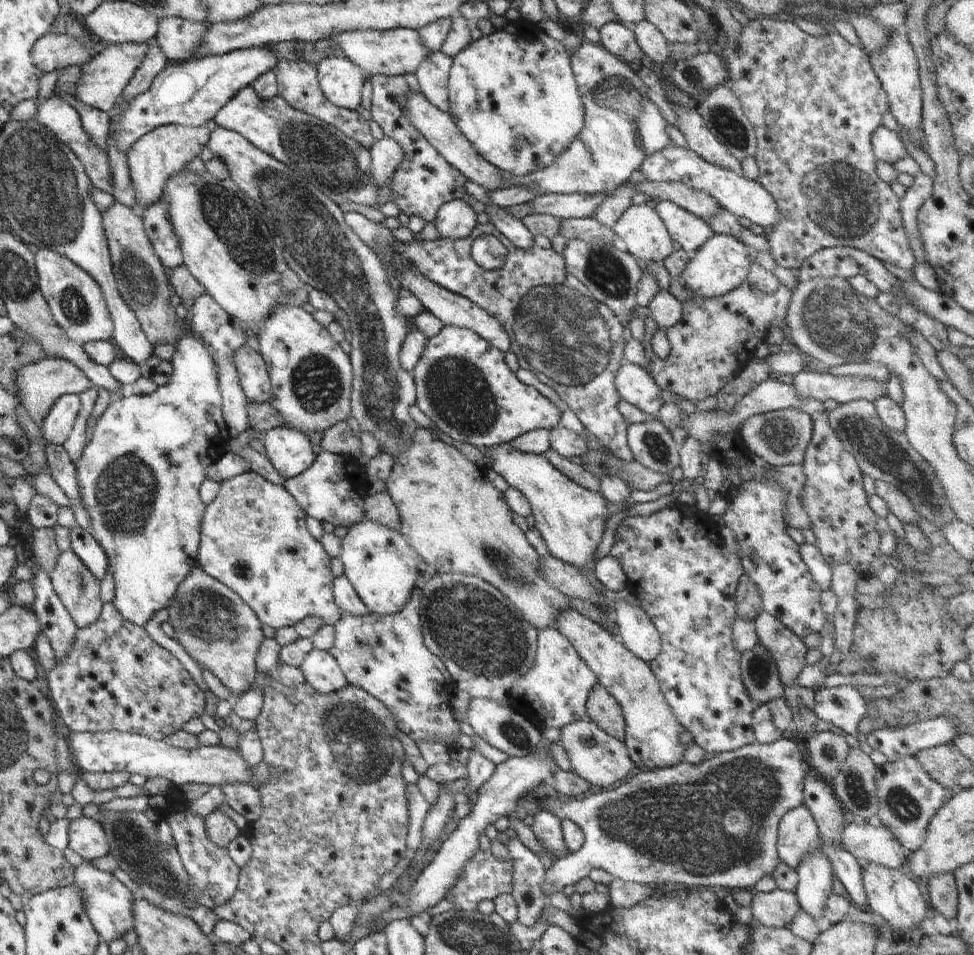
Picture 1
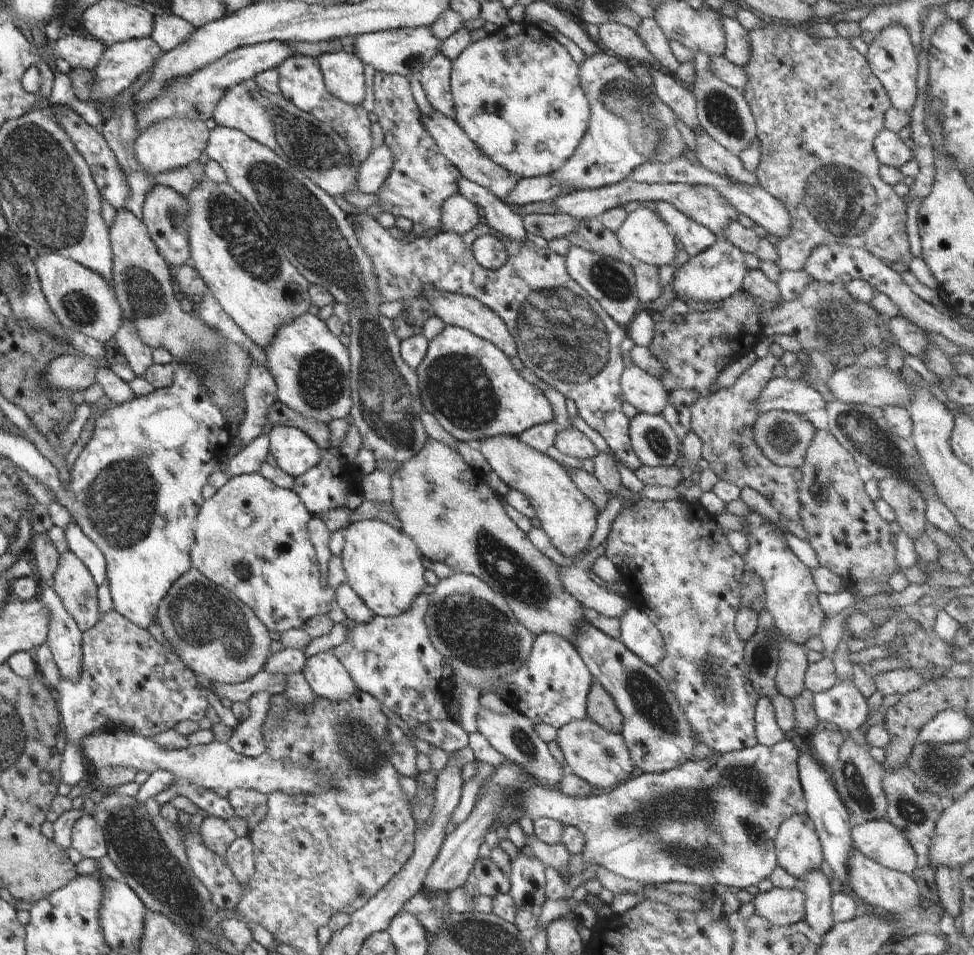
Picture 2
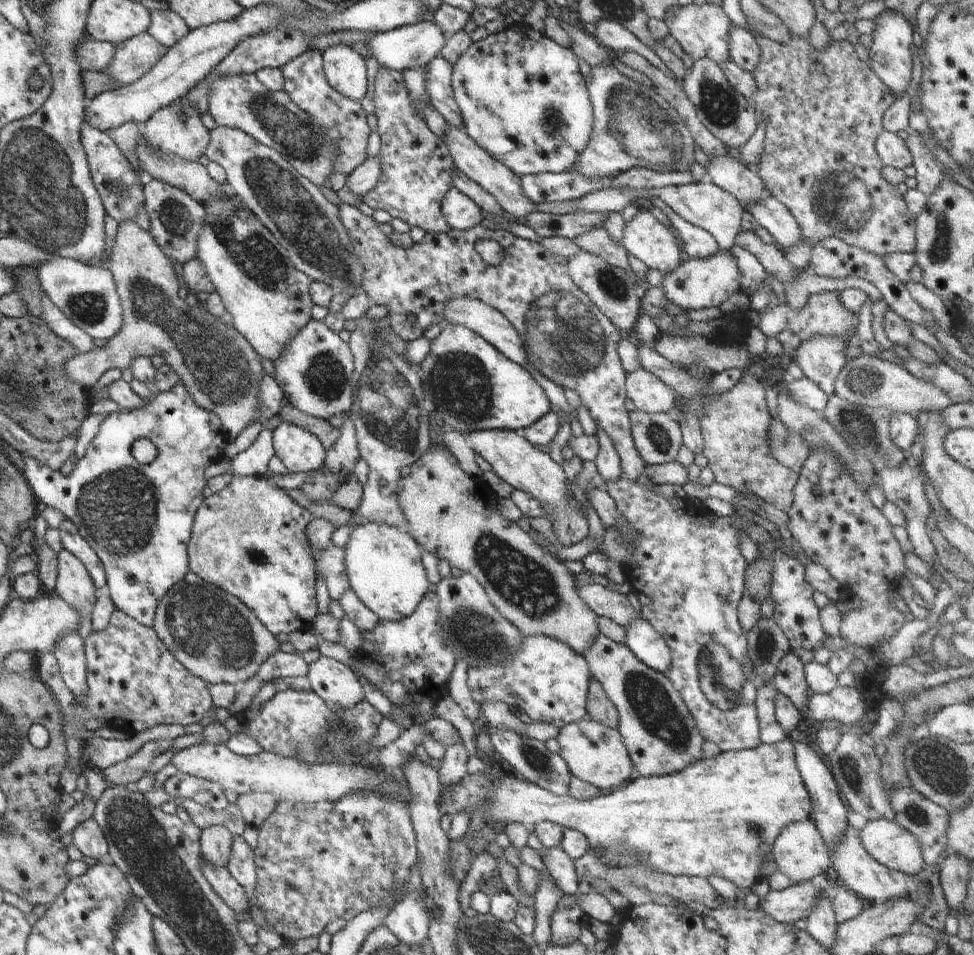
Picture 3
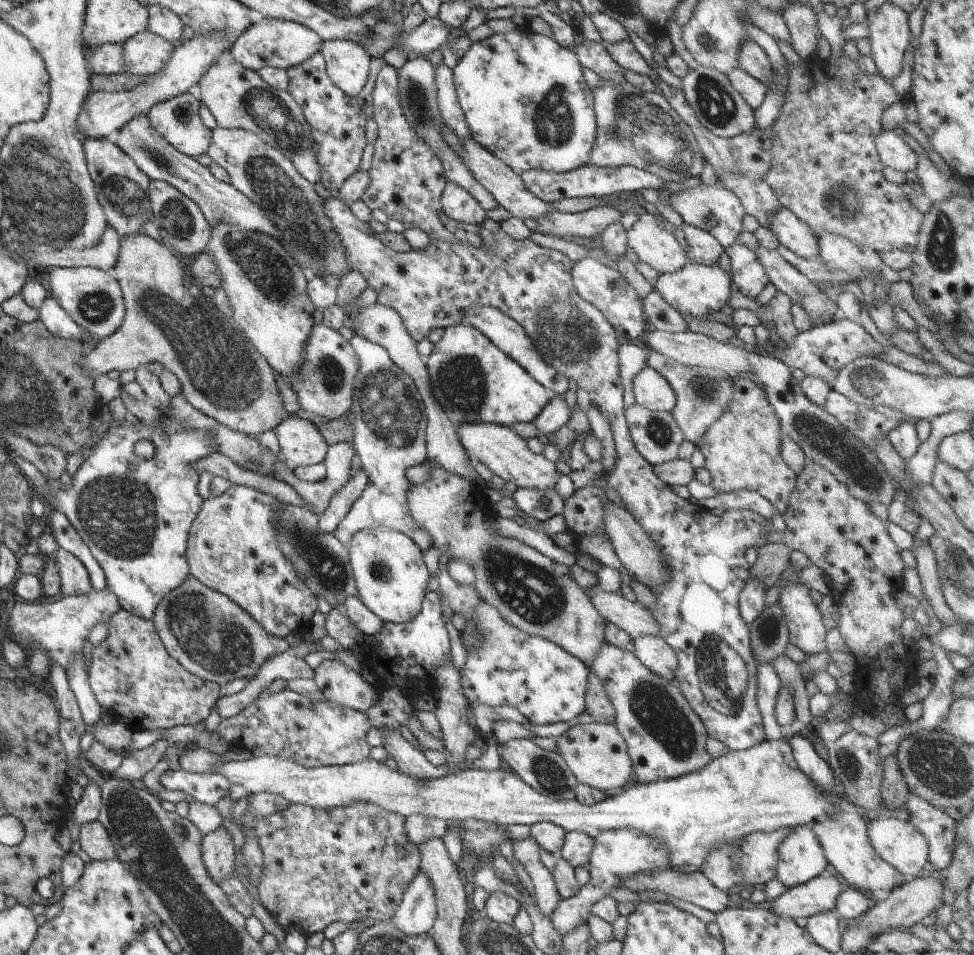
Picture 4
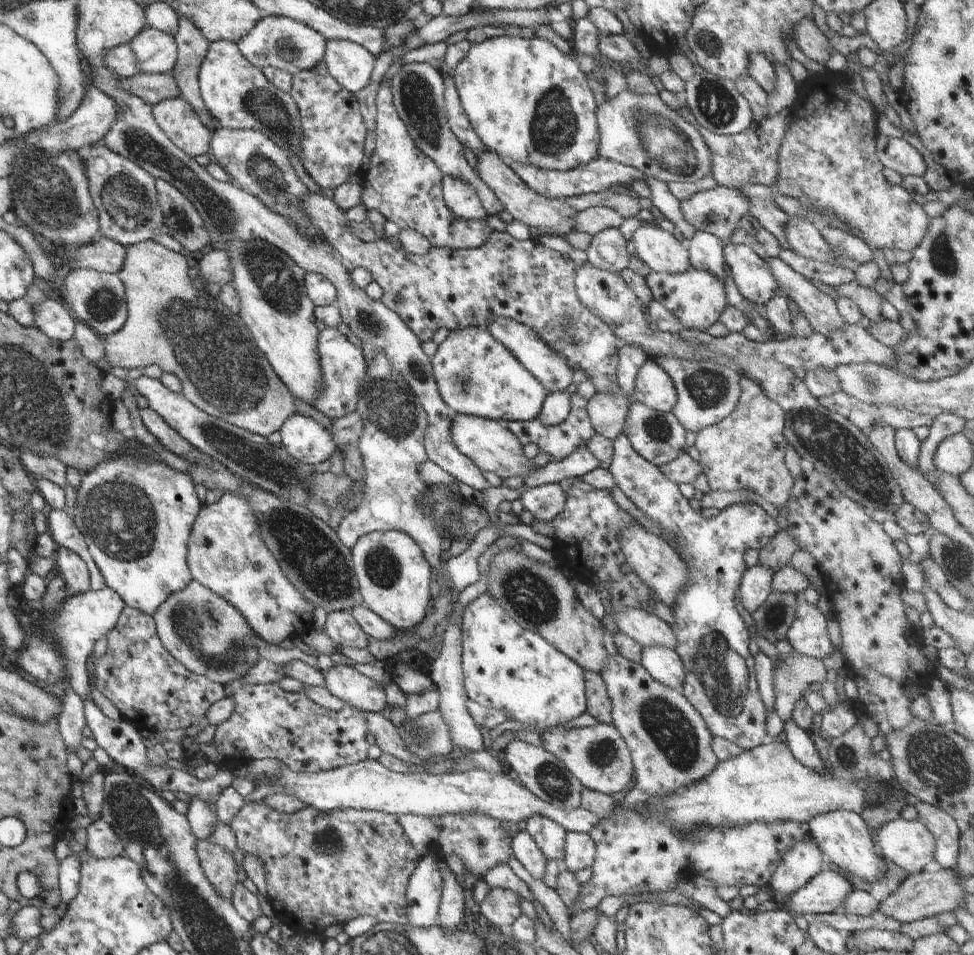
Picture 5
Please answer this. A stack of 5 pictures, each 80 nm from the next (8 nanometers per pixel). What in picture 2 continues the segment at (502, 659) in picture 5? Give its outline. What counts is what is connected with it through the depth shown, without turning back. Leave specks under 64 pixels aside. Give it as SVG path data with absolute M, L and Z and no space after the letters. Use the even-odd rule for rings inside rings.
M542 633L535 637L527 662L517 671L494 681L489 692L499 694L534 725L546 722L559 729L569 722L588 718L587 694L594 680L576 646L561 636Z

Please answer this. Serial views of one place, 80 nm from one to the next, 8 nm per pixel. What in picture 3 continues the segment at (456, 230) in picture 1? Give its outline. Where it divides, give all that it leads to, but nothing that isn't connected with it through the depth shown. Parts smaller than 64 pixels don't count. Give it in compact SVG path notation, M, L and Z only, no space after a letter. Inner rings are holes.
M454 186L441 200L441 211L451 228L461 231L480 225L483 219L482 209Z

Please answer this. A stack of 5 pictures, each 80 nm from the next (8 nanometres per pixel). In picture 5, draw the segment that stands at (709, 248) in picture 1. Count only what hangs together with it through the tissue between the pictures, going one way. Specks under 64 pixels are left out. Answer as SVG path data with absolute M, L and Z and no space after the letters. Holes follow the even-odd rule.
M692 266L686 272L676 274L651 271L644 278L653 298L666 310L671 311L683 324L684 329L694 329L704 333L706 328L719 321L720 315L728 305L724 282L709 272L696 270Z

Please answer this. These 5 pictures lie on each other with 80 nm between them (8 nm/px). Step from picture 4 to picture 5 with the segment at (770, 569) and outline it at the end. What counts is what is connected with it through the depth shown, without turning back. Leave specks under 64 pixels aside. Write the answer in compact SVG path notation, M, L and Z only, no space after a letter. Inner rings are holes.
M779 528L766 546L758 550L759 562L776 572L790 564L790 559L798 548L791 532Z

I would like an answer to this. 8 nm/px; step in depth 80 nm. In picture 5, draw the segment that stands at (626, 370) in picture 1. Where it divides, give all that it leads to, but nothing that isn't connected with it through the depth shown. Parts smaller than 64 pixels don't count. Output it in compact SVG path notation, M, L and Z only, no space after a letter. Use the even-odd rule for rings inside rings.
M649 353L644 364L638 370L632 396L635 401L662 413L671 414L671 410L676 404L678 395L674 383L668 373L654 360L652 353Z

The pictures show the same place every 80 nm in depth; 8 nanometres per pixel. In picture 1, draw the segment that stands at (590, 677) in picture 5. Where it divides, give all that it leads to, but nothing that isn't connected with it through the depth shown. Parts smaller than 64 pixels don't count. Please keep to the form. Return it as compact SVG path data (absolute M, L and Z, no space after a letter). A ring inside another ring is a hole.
M596 683L587 698L587 713L610 736L623 741L625 735L625 720L616 699L602 686Z

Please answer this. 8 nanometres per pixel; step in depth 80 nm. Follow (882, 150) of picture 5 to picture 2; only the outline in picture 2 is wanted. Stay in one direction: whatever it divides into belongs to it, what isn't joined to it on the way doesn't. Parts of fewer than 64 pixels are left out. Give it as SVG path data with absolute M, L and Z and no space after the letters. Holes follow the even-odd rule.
M882 129L873 142L878 160L882 165L891 167L904 166L906 162L913 158L913 152L898 137L897 133Z

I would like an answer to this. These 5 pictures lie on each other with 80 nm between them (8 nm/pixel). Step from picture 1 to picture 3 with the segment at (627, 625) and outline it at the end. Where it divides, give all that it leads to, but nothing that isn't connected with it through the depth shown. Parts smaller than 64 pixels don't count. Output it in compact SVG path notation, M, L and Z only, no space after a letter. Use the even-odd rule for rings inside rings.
M642 618L635 619L629 624L626 631L626 646L646 666L665 672L671 667L671 650L664 639Z

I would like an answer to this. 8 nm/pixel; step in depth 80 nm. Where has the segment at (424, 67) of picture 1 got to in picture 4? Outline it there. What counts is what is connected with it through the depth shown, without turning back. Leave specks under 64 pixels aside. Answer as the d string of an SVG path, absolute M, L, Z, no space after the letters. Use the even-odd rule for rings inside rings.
M444 64L434 68L437 103L445 126L452 128L454 134L460 139L470 139L471 132L456 96L453 71Z

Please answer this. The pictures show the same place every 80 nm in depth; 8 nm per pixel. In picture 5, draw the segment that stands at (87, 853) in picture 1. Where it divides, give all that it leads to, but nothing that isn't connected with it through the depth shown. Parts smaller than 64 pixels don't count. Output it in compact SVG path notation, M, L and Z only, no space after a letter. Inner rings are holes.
M98 818L86 827L87 850L100 859L112 859L123 855L126 844L111 830L102 818Z

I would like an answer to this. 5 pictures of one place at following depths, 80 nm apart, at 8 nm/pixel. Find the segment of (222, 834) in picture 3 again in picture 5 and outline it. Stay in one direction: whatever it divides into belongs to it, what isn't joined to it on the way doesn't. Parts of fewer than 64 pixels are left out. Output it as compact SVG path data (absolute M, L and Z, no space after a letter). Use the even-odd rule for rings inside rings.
M207 839L197 842L198 859L204 875L222 898L232 900L232 890L238 883L238 856L232 856L222 846Z

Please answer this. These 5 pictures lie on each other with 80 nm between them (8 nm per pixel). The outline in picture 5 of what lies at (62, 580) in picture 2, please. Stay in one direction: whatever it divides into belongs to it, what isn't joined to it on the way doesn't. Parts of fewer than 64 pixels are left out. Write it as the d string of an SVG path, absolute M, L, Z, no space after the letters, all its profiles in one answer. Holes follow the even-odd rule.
M57 545L56 573L62 573L68 588L75 593L85 593L91 589L87 564L79 554Z

